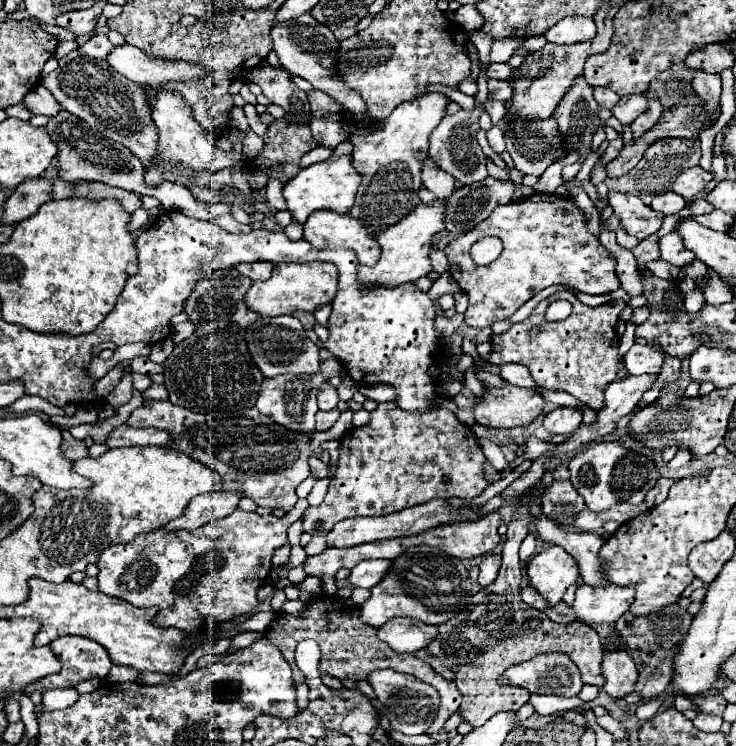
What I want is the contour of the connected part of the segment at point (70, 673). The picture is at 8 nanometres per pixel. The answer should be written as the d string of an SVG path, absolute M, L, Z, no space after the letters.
M60 637L50 643L54 653L62 663L62 671L58 673L60 683L32 683L26 695L34 689L54 689L54 687L74 687L78 681L86 681L92 677L106 677L112 669L112 661L104 647L96 641L88 641L84 637Z

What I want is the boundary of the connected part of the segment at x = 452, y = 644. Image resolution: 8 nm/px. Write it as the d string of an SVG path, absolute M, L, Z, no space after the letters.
M522 503L514 513L512 523L508 525L498 579L488 587L482 587L456 619L440 625L438 627L440 635L434 639L434 643L428 645L428 651L454 671L456 675L454 683L460 687L460 693L464 697L460 705L462 717L474 729L482 727L498 711L514 713L528 701L530 697L528 691L520 691L518 687L498 687L498 677L502 675L504 669L528 661L540 653L566 653L582 671L584 683L596 685L600 689L604 687L602 645L596 633L580 621L566 625L554 623L542 611L530 609L520 599L518 589L522 581L522 565L518 559L518 549L522 539L528 535L528 523L530 523L528 507L524 507Z

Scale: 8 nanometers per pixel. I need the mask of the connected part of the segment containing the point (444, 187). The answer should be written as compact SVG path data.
M430 155L422 161L422 185L430 189L436 197L448 197L456 189L456 179L452 175L444 173L436 161L430 159Z

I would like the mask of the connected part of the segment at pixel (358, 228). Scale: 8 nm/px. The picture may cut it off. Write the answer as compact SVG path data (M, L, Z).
M316 211L304 223L304 239L314 247L344 245L356 251L360 265L374 265L380 255L376 235L372 235L360 219L352 215L340 215L336 211Z

